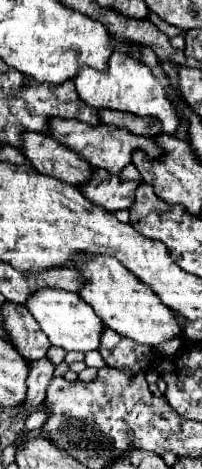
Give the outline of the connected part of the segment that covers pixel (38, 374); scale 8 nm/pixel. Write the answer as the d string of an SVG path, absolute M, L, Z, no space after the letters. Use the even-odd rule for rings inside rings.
M48 358L32 362L32 370L28 376L28 398L22 406L24 412L32 412L32 408L38 408L40 402L46 398L46 388L54 378L54 368L56 366Z

